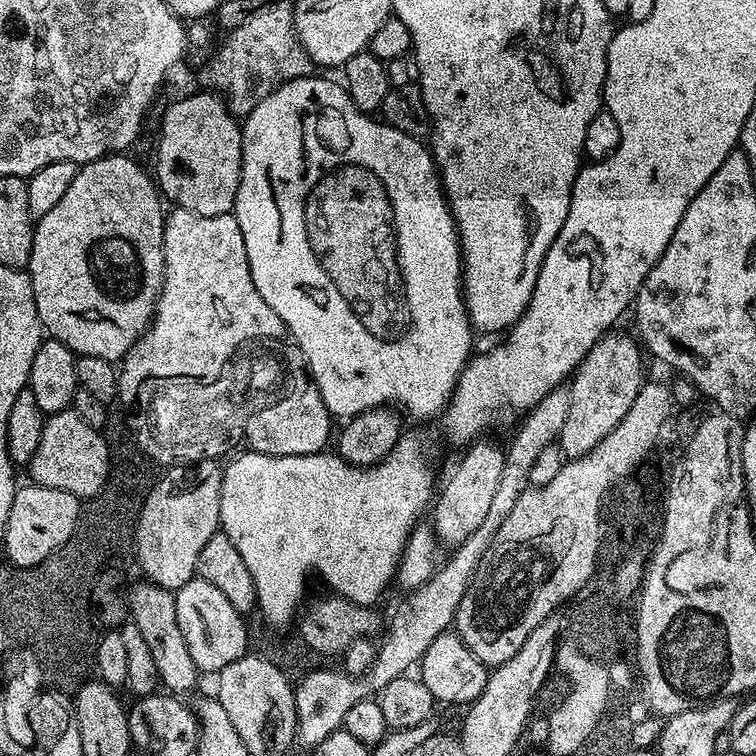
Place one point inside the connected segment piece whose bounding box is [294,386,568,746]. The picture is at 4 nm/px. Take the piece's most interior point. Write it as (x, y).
(322, 699)

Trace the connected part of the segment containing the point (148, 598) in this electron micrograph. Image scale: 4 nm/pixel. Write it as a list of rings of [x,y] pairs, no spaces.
[[[143,582],[131,585],[127,593],[128,610],[131,623],[142,630],[142,638],[148,644],[150,655],[154,657],[154,666],[158,666],[158,680],[164,684],[169,693],[184,694],[196,684],[198,669],[194,666],[194,658],[190,658],[190,649],[186,647],[186,638],[182,638],[182,630],[178,630],[178,610],[175,595],[159,584]]]

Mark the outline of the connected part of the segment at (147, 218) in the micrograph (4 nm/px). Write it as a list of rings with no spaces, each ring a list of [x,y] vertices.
[[[113,154],[92,160],[89,164],[77,167],[74,182],[62,194],[62,199],[35,221],[32,229],[32,253],[28,259],[27,273],[32,278],[34,286],[34,302],[38,306],[40,323],[46,329],[47,335],[54,340],[60,340],[70,351],[80,356],[102,358],[106,362],[123,361],[125,354],[136,345],[145,330],[152,323],[152,314],[156,310],[156,299],[160,297],[160,287],[164,284],[164,217],[166,208],[160,205],[161,193],[154,183],[153,177],[144,173],[140,164],[135,164],[128,154]]]

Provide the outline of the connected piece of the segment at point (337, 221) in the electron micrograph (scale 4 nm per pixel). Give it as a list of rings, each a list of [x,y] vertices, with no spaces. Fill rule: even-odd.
[[[319,74],[288,80],[277,86],[269,96],[261,96],[243,117],[240,133],[242,170],[234,215],[238,226],[242,226],[242,242],[246,242],[246,258],[250,262],[252,281],[258,294],[266,298],[266,306],[270,306],[270,310],[282,318],[287,335],[292,335],[291,339],[302,350],[311,383],[322,394],[328,415],[351,418],[371,408],[404,404],[405,410],[420,420],[427,416],[439,417],[448,407],[448,399],[456,389],[464,365],[473,355],[474,329],[464,305],[460,236],[456,233],[456,219],[448,207],[448,197],[444,194],[444,185],[440,183],[440,173],[429,145],[423,139],[385,123],[383,119],[362,112],[350,98],[343,83],[323,80]]]

